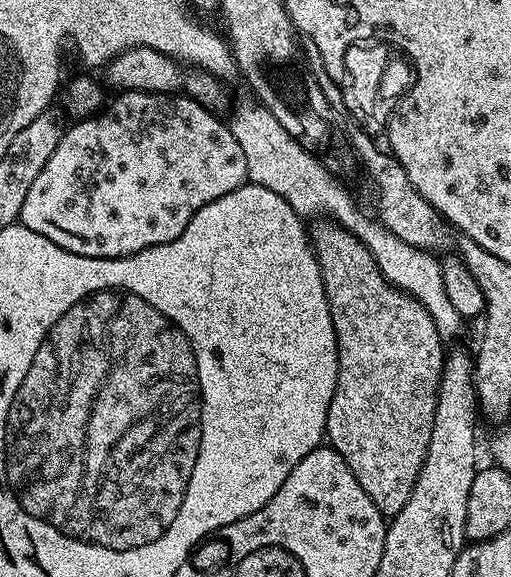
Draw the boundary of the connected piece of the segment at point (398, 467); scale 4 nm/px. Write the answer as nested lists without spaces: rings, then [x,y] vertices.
[[[317,219],[311,225],[311,240],[317,255],[317,262],[321,267],[323,275],[323,287],[329,300],[331,311],[331,323],[335,327],[335,339],[337,340],[337,382],[335,383],[335,395],[331,395],[331,407],[327,407],[327,423],[325,424],[325,435],[328,444],[351,467],[355,479],[359,479],[359,487],[371,495],[371,503],[384,515],[386,519],[392,519],[407,507],[407,499],[411,499],[411,491],[415,487],[415,479],[419,479],[419,471],[427,459],[427,447],[431,447],[431,427],[435,427],[435,405],[437,403],[437,388],[441,382],[441,369],[445,365],[447,349],[444,349],[443,339],[431,319],[431,315],[409,293],[402,289],[396,289],[386,279],[383,271],[375,263],[371,251],[351,231],[341,228],[335,221],[328,219]]]

